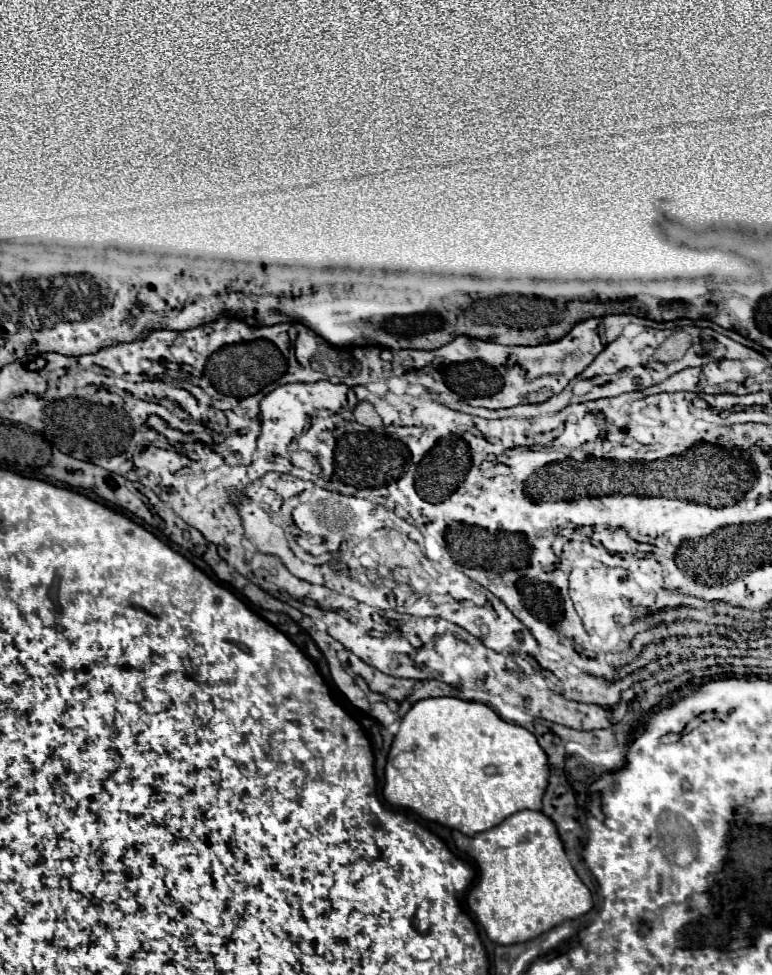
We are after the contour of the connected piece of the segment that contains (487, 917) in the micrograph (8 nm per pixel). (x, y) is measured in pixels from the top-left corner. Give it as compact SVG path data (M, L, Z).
M529 809L519 811L507 817L501 825L477 833L473 837L465 837L457 833L457 847L465 851L469 857L473 857L479 867L481 877L479 883L469 891L467 903L493 943L513 945L513 943L531 941L541 933L553 929L555 925L585 915L593 907L591 893L573 871L555 823L541 811L529 811Z

